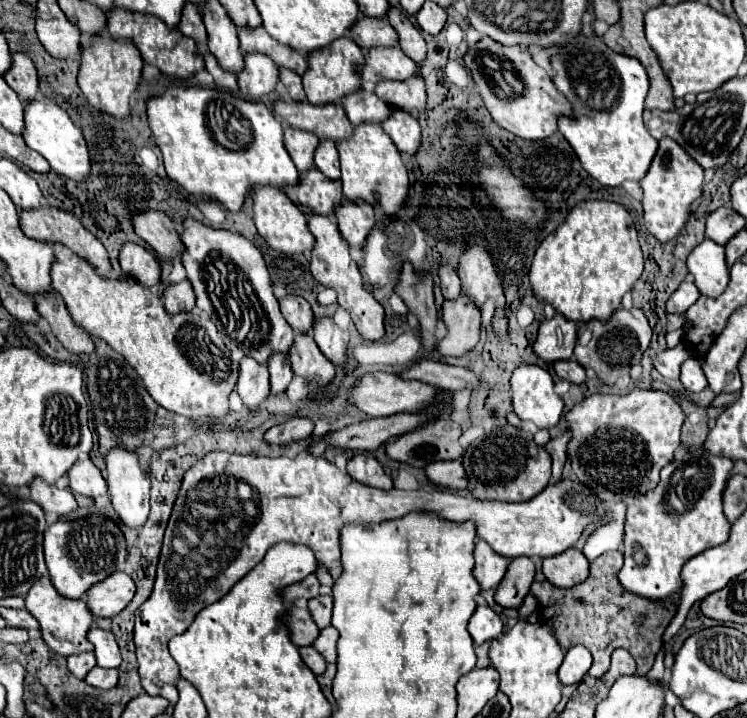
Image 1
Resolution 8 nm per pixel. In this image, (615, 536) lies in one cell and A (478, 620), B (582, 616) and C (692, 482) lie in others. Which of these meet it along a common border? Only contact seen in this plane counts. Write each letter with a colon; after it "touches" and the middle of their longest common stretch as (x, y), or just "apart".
A: apart
B: touches (603, 553)
C: touches (623, 524)

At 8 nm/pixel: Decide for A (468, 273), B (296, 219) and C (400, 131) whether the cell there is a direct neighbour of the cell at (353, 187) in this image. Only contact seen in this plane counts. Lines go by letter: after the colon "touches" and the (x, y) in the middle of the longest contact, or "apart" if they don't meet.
A: apart
B: apart
C: touches (392, 140)

